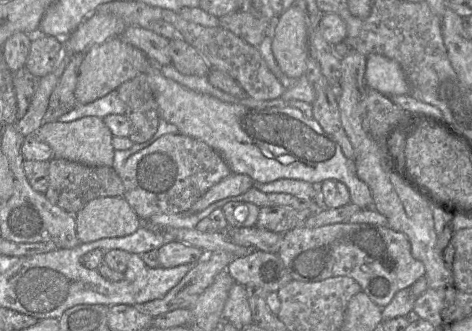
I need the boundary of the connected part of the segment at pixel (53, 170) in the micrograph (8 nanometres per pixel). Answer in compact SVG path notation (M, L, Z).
M53 157L48 161L46 198L64 211L76 215L89 201L99 197L123 197L124 187L118 173L108 166L87 166Z

